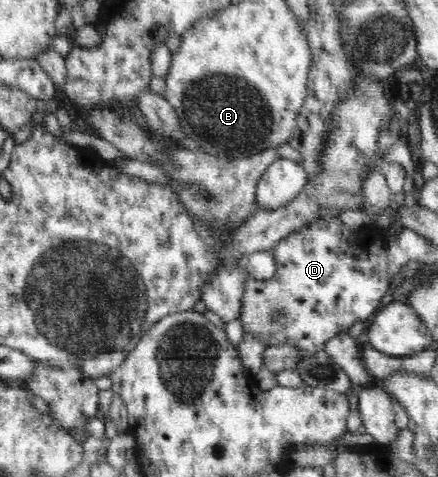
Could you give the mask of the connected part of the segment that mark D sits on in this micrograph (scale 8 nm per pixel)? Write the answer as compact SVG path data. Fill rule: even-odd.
M340 216L330 217L329 219L318 219L317 221L305 224L299 231L293 232L280 240L278 244L273 248L274 260L276 260L276 272L271 279L263 281L257 281L255 278L248 276L245 280L244 292L242 295L242 308L239 317L242 320L243 334L251 334L257 336L267 346L274 346L277 344L291 344L296 348L303 349L304 352L320 352L324 351L323 346L333 336L348 333L350 326L353 322L366 322L368 318L372 318L375 315L378 306L380 306L380 300L386 290L388 290L389 276L388 276L388 248L380 248L380 256L376 258L368 258L368 250L360 244L360 234L356 234L356 231L350 229L340 219Z

